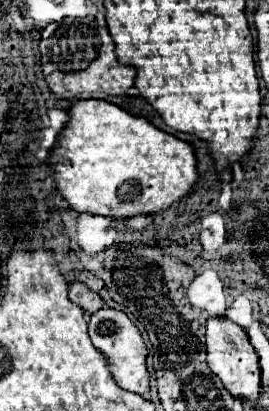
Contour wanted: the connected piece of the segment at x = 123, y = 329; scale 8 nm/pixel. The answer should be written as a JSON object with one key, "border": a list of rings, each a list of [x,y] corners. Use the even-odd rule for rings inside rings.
{"border":[[[102,307],[102,309],[98,309],[96,313],[90,315],[88,331],[90,331],[90,339],[92,339],[94,347],[108,357],[116,383],[126,391],[144,395],[150,387],[150,373],[146,369],[148,349],[146,349],[146,343],[140,335],[140,329],[128,319],[128,315],[120,309]]]}

